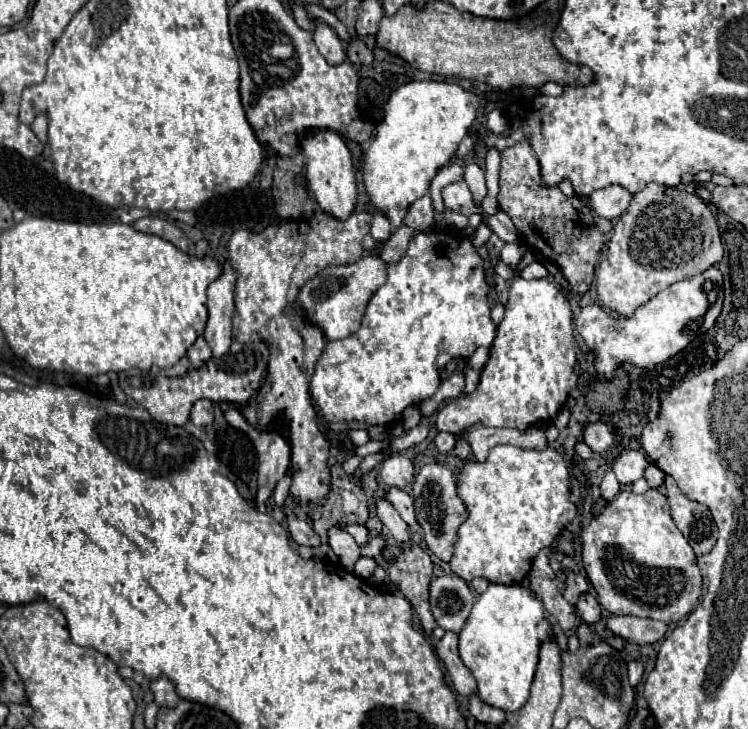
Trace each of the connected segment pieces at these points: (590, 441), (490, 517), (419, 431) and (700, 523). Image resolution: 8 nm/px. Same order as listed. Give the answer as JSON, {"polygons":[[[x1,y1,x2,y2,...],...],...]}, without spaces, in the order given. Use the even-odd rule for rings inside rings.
{"polygons":[[[604,422,588,424,582,434,582,442,588,444,592,452,606,452,614,442,614,430]],[[496,446,486,462,476,462,476,460,466,460,462,472,458,474,458,496,466,502,468,506,468,520,460,526,458,530,458,542,456,542,456,550,454,550,454,558,450,562,450,568,454,574,458,574,460,578,464,578,466,582,470,582,472,578,476,576,482,576,490,582,498,582,498,584,520,584,526,574,530,572,532,568,532,560,536,558,536,554,544,548,544,546,550,546,554,542,554,538,560,534,560,530,576,516,576,506,570,502,570,472,566,468,566,462,564,458,558,454,556,448,548,446,546,450,538,452,538,450,524,450,524,448,516,448,516,446]],[[422,416,420,424,416,428,410,428,406,430,400,438,396,438,392,442,392,452,402,452,406,448,410,448,412,444,420,444,426,436,428,436,428,426,430,426,430,420,426,416]],[[668,474,664,476,664,488,666,488,666,498,670,504,672,518,680,528,680,532,684,534,684,538,694,548,696,556,708,554,718,538,718,528,712,520,710,510,704,504,686,498,676,486,674,478]]]}

